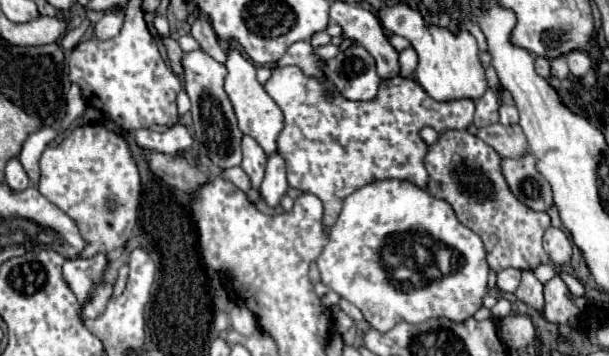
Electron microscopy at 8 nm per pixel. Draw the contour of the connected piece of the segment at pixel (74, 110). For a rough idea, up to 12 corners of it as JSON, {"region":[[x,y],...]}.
{"region":[[73,83],[67,93],[67,115],[61,129],[65,131],[85,111],[81,89]]}

